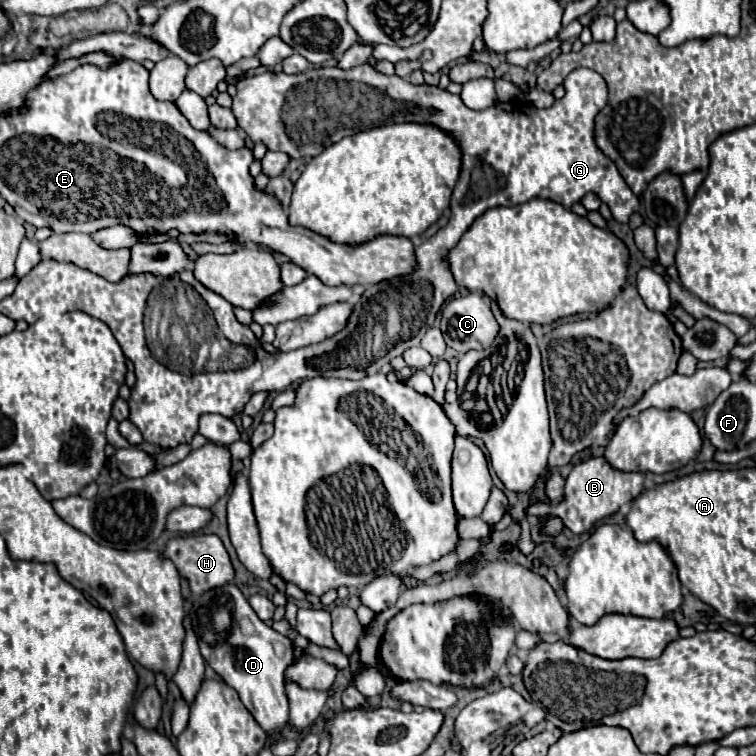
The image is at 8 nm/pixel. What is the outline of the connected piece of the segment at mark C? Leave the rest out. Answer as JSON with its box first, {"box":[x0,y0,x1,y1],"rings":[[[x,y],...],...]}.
{"box":[440,293,500,353],"rings":[[[468,293],[468,295],[460,295],[456,299],[450,299],[442,307],[440,329],[442,329],[444,341],[446,341],[448,347],[452,347],[458,353],[466,353],[470,349],[486,349],[486,347],[490,347],[492,341],[496,339],[498,331],[500,331],[500,325],[494,319],[490,303],[480,293]]]}

